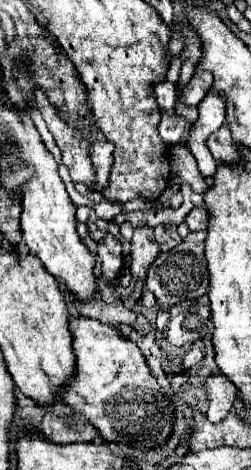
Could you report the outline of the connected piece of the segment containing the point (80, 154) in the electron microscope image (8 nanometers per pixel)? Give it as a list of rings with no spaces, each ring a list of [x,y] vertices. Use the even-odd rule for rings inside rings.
[[[42,89],[34,91],[34,99],[36,99],[36,107],[40,109],[50,133],[54,135],[56,145],[62,151],[62,163],[68,167],[72,181],[92,185],[96,173],[94,173],[90,157],[86,155],[88,143],[84,139],[80,139],[80,131],[72,129],[70,125],[60,121],[56,109],[50,105],[50,101]]]

